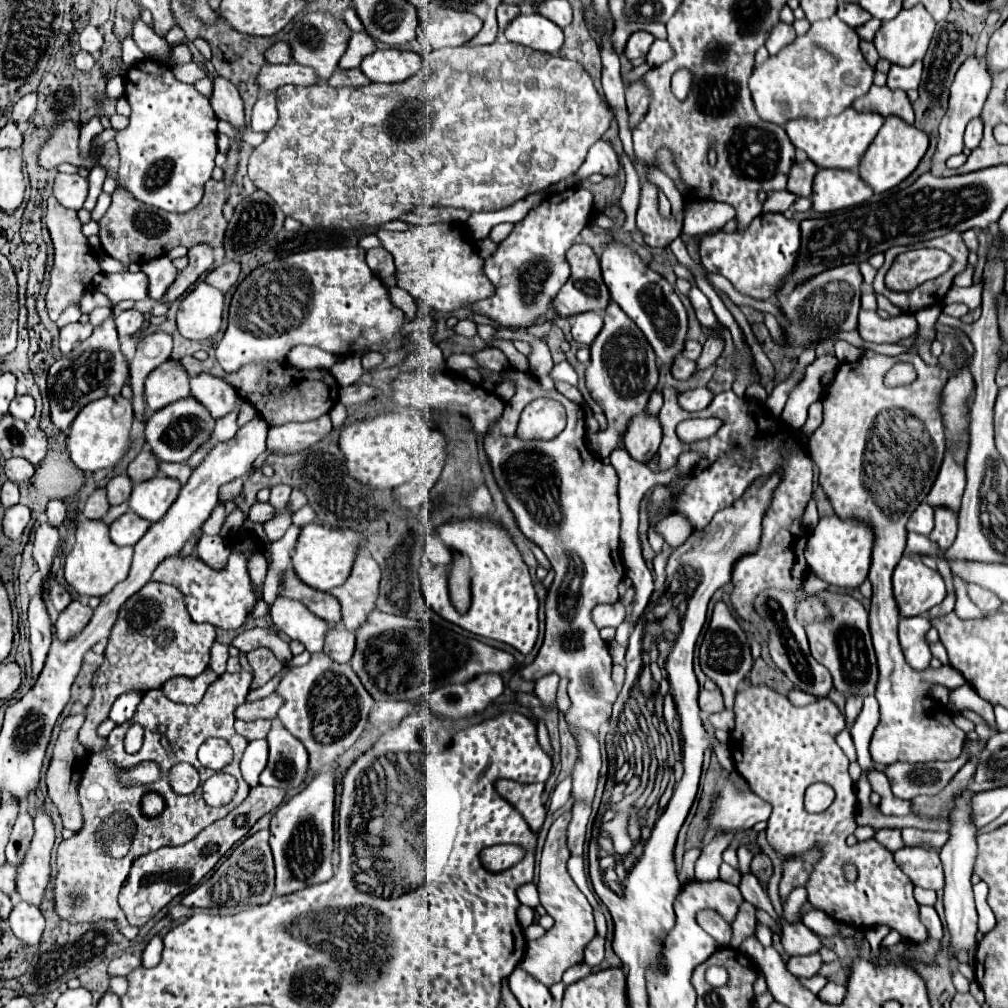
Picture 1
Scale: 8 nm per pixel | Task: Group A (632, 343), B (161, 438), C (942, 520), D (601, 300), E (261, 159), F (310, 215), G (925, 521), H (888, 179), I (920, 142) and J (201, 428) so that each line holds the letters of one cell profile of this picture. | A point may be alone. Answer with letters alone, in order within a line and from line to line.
A
B J
C
D
E F
G
H I

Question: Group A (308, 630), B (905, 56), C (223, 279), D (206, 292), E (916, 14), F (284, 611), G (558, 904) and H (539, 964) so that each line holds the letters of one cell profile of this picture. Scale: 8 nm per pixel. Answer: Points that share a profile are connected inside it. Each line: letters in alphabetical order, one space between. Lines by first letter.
A F
B E
C
D
G H

